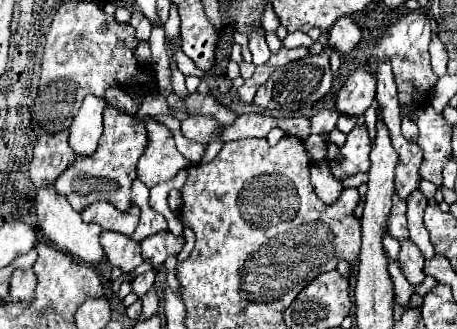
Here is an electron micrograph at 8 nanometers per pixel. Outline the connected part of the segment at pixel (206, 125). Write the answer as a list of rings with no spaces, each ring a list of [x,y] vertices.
[[[187,115],[185,121],[181,121],[181,131],[189,141],[197,141],[203,145],[209,145],[213,137],[223,129],[221,123],[217,123],[211,117],[205,115]]]

